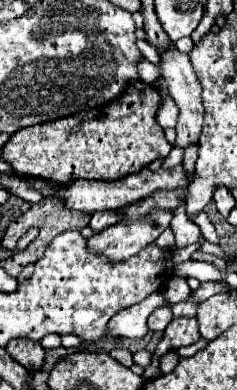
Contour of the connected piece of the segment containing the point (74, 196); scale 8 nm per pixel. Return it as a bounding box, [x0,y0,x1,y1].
[28,163,190,211]

